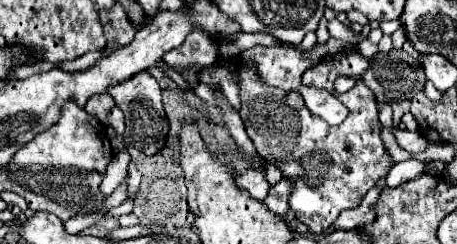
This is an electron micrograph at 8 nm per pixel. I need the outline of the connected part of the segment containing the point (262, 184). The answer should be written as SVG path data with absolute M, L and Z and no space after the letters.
M247 171L245 175L239 175L237 177L237 185L241 189L247 189L247 193L251 197L259 199L259 201L263 201L265 195L267 195L267 191L269 191L269 183L267 183L265 175L259 173L259 171Z

